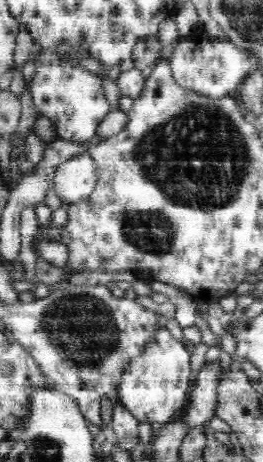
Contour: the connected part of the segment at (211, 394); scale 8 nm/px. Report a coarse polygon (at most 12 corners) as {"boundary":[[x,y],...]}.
{"boundary":[[206,365],[182,415],[189,433],[211,421],[223,369]]}

